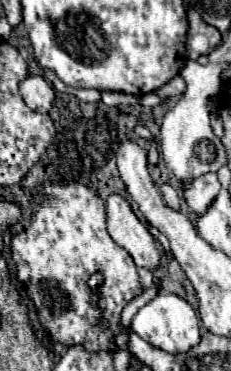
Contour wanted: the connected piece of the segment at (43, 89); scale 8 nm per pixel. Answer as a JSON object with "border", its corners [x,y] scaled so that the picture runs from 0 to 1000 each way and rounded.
{"border":[[[121,205],[113,221],[95,221],[87,232],[87,253],[139,296],[182,302],[182,307],[216,302],[242,270],[242,243],[182,205]]]}

